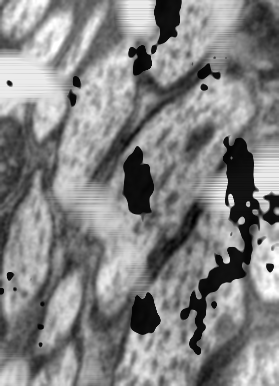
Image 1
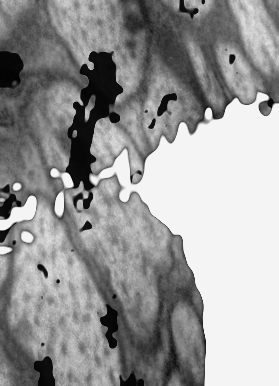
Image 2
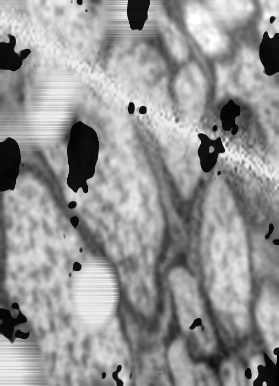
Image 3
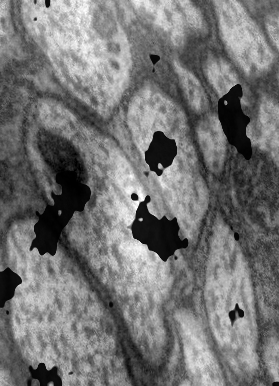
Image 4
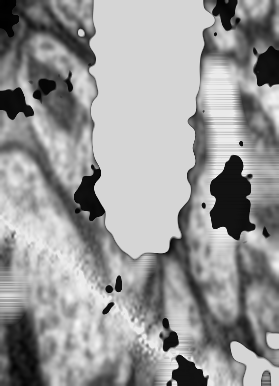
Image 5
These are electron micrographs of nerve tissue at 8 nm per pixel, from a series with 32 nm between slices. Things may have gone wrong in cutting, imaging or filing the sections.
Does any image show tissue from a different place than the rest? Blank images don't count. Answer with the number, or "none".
none

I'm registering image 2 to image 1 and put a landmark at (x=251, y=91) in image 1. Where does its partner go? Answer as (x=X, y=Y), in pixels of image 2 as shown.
(x=28, y=96)

